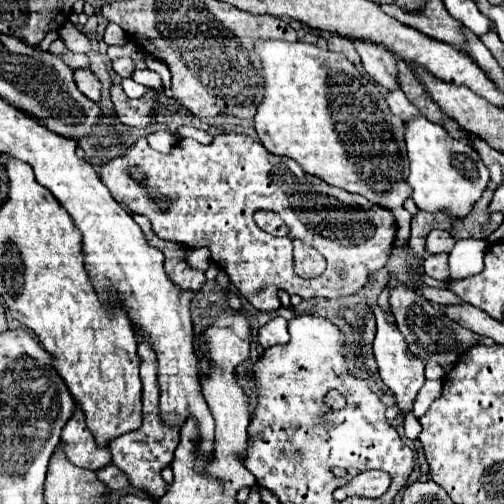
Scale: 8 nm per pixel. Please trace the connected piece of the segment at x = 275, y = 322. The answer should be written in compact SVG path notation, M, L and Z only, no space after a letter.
M273 318L269 320L261 330L259 330L259 342L263 348L275 346L275 344L283 344L287 342L291 336L287 332L287 320L285 318Z

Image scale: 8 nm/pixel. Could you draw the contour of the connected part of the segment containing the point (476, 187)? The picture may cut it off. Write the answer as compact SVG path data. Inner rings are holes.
M423 116L407 122L405 140L411 160L411 174L407 182L413 188L417 208L425 212L447 210L455 218L465 218L473 204L489 188L489 170L479 154L469 144L451 138L439 124L433 124Z

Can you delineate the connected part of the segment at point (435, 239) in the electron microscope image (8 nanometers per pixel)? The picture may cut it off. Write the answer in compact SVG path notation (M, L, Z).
M433 230L427 236L427 252L429 254L443 254L443 252L449 254L453 246L455 246L455 238L445 230Z

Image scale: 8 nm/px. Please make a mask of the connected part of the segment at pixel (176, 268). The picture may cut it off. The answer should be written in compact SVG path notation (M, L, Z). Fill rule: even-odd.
M165 258L165 270L167 276L185 290L197 292L205 284L205 274L197 268L191 268L185 258Z

